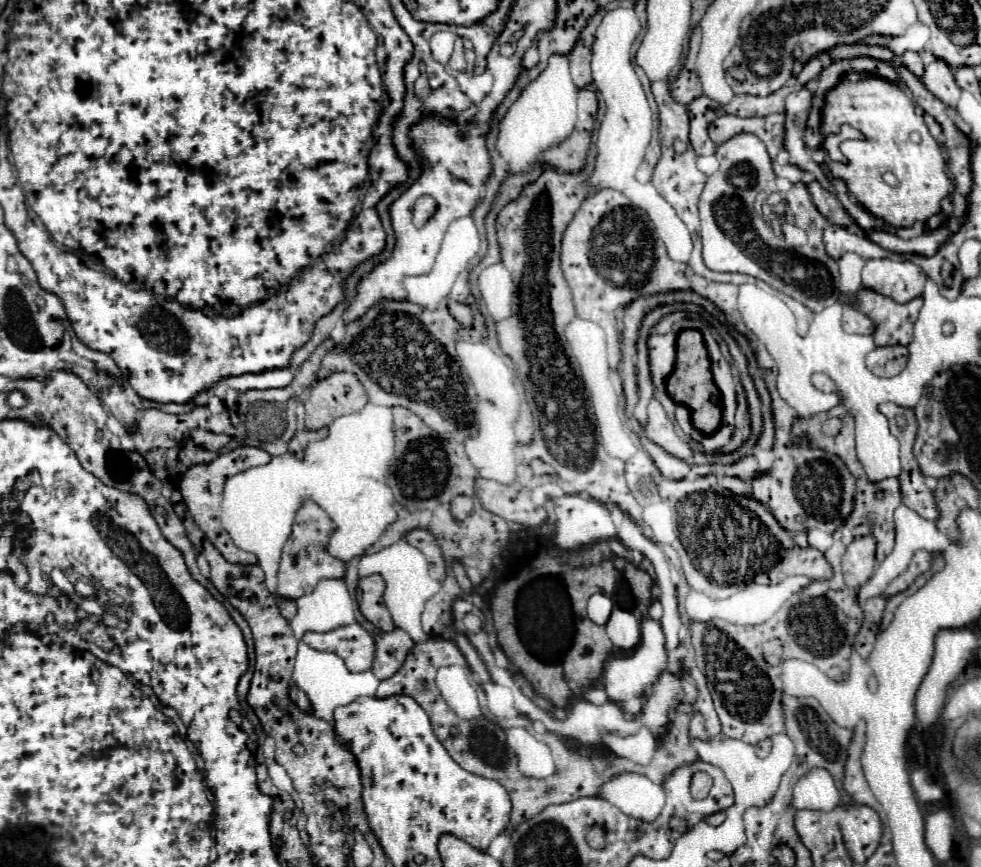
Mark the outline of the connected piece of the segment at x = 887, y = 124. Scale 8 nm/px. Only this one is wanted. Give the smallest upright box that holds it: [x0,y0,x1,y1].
[822,77,950,227]

